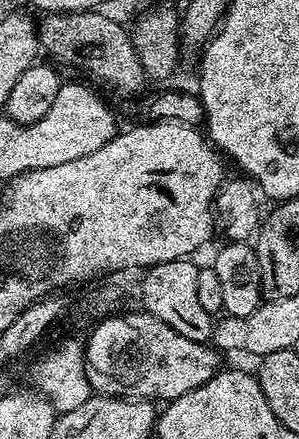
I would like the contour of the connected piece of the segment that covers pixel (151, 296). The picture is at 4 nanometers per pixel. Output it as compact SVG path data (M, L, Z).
M177 258L149 267L141 275L143 276L141 309L156 316L156 320L164 320L168 328L176 328L180 336L188 336L188 340L209 343L214 333L215 319L208 312L204 312L196 293L196 276L199 269L199 263L194 263L190 258Z

